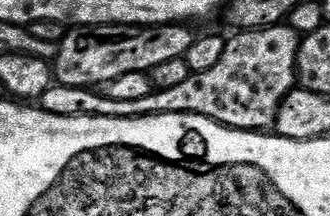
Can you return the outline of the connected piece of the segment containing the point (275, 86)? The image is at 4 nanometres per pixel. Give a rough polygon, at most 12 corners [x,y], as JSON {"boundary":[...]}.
{"boundary":[[289,24],[233,35],[208,72],[112,100],[50,86],[52,116],[195,114],[233,130],[273,127],[298,81]]}

